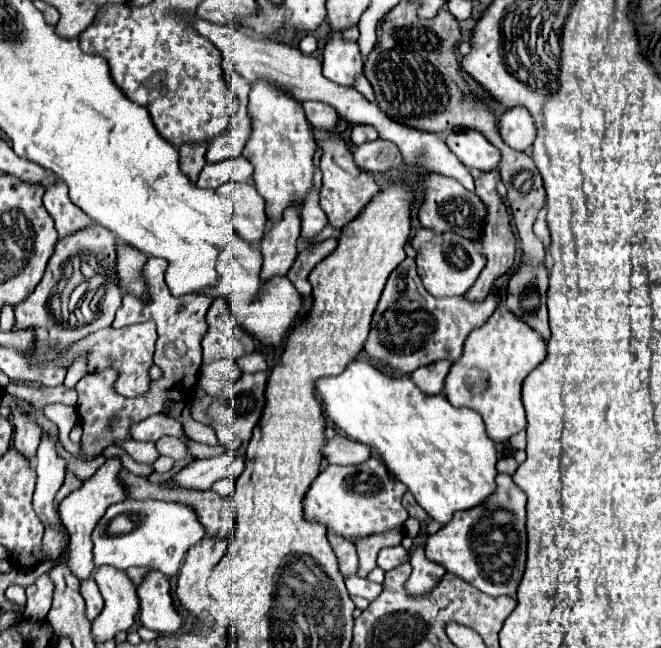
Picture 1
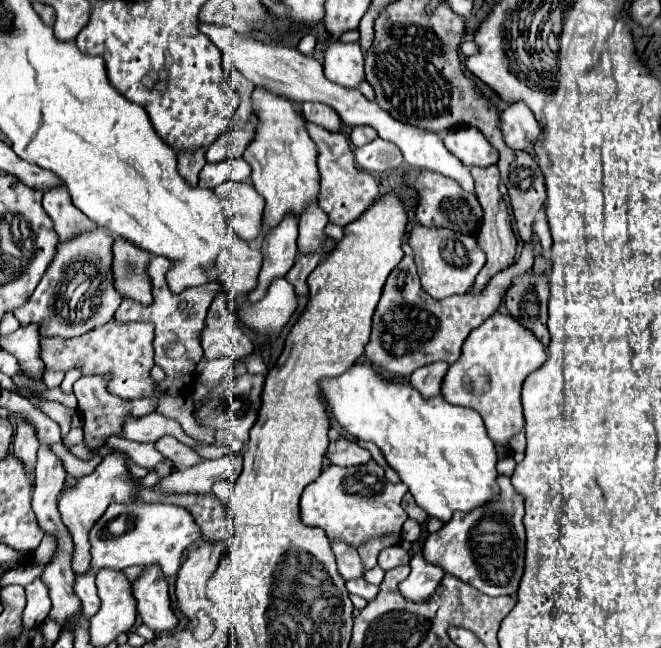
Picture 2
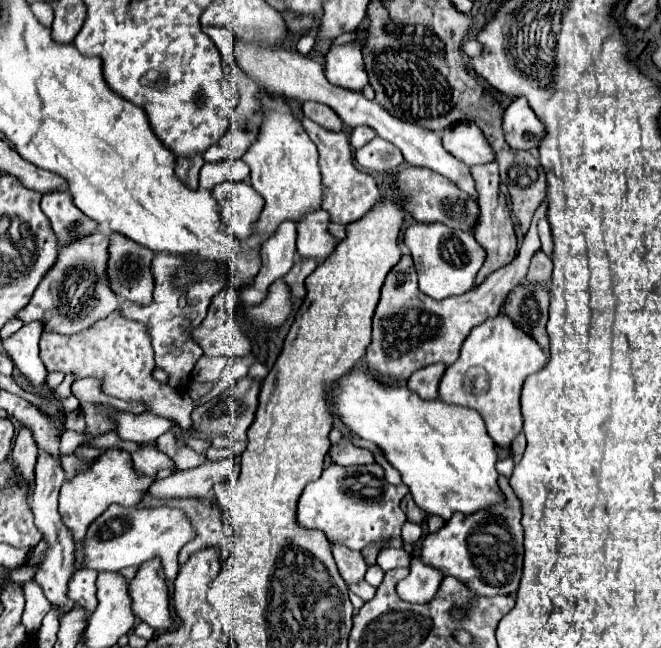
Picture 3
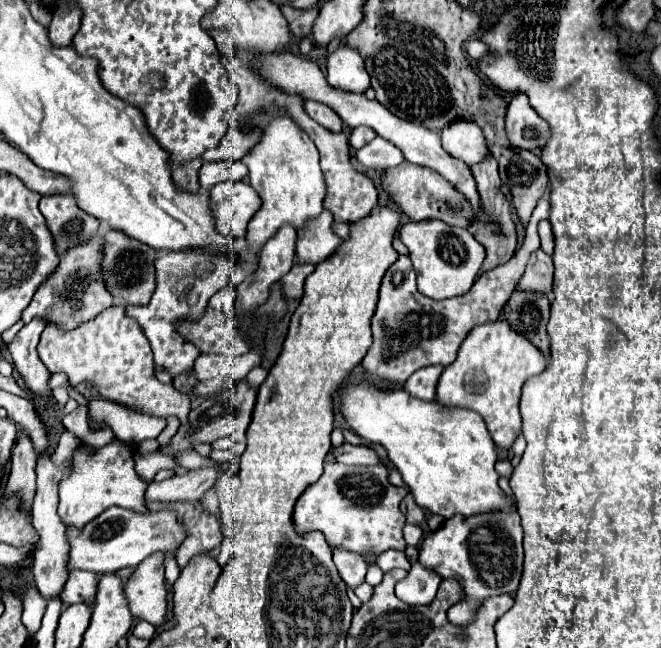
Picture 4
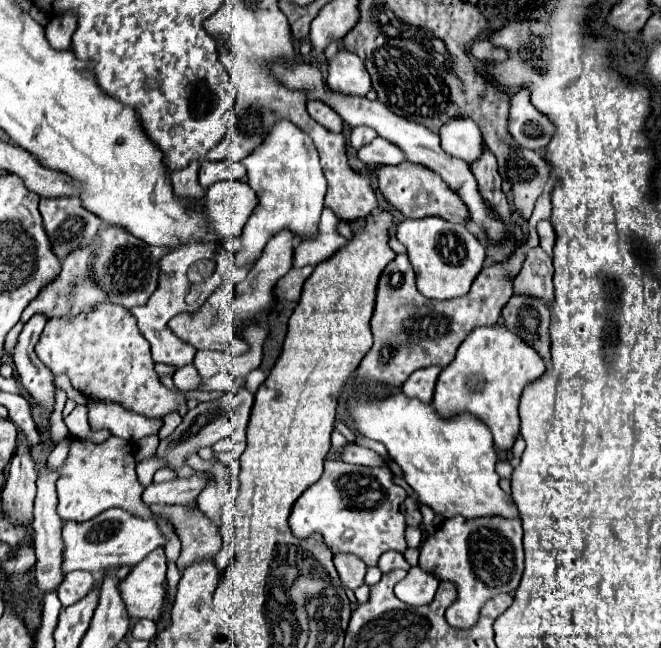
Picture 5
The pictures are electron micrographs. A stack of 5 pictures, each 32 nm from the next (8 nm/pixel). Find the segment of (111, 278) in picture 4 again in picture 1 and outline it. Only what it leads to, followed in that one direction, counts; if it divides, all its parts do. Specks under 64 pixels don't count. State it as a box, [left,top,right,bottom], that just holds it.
[116,244,148,300]

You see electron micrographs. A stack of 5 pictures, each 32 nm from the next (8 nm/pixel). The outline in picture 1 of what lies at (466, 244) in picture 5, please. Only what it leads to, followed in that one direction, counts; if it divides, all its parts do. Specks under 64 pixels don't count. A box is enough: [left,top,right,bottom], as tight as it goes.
[410,228,484,296]

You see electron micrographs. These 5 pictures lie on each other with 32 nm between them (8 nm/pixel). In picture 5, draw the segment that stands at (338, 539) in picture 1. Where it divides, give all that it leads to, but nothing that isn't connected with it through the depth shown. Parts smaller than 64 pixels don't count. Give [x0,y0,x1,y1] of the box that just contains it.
[334,554,366,590]

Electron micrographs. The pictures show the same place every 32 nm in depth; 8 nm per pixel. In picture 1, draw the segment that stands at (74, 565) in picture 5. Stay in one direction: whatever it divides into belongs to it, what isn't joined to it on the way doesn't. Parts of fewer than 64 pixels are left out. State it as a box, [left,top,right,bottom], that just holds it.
[92,498,204,576]

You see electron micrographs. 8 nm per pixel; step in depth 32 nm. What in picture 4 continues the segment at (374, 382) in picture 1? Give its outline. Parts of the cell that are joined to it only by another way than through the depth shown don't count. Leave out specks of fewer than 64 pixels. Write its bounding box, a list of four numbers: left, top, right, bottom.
[340,380,514,518]

